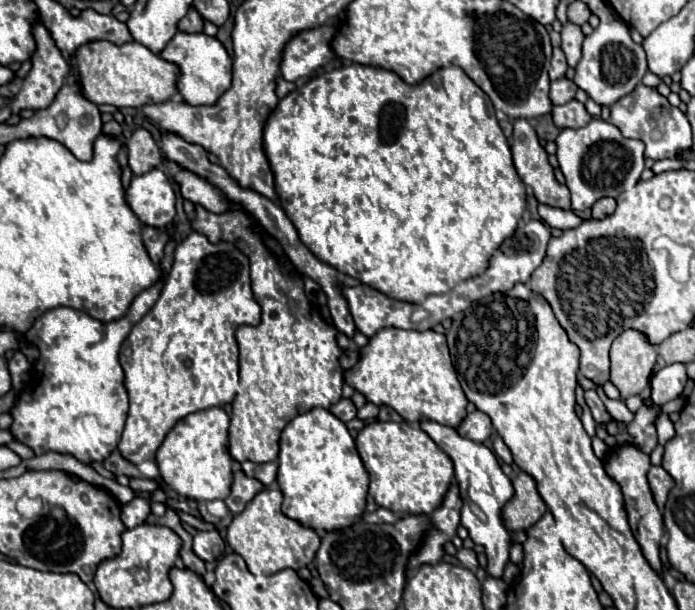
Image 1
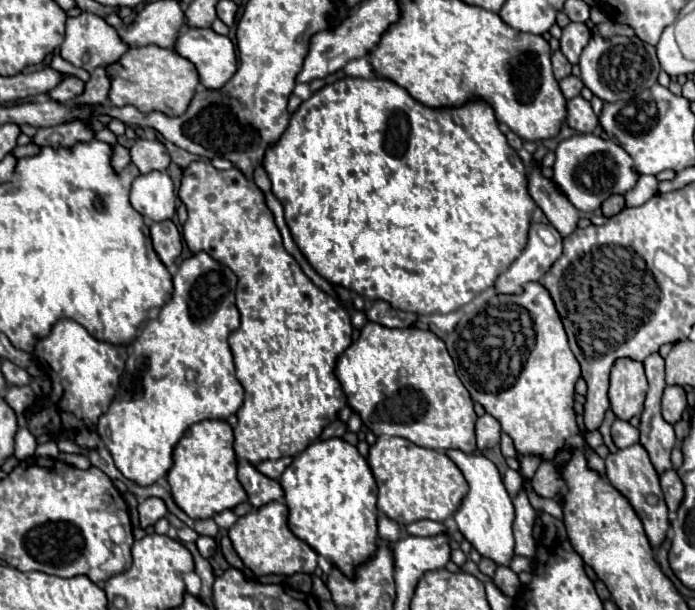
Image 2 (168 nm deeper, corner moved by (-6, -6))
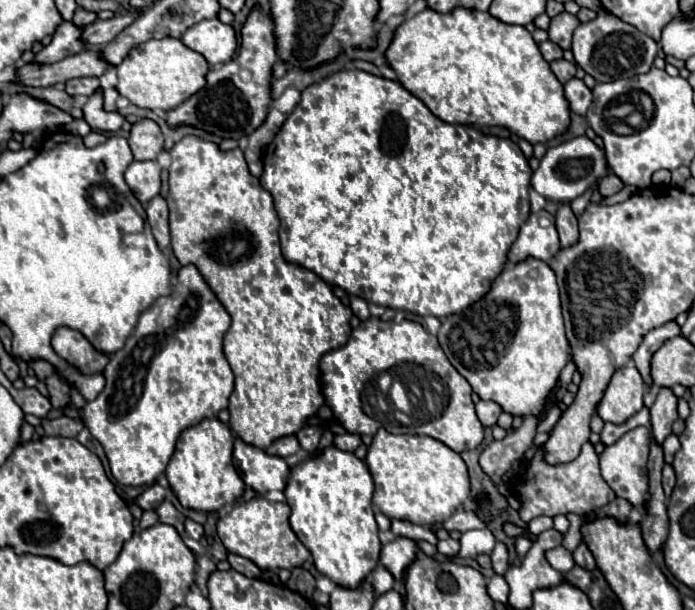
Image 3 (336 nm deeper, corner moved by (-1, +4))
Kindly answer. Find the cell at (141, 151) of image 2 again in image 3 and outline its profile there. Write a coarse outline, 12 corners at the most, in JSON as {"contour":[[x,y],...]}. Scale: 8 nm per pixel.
{"contour":[[153,120],[131,128],[129,146],[135,160],[155,160],[163,134]]}

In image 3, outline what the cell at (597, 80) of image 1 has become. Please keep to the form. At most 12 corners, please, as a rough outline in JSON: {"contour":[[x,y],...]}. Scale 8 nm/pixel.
{"contour":[[603,10],[575,30],[597,82],[647,72],[657,42]]}

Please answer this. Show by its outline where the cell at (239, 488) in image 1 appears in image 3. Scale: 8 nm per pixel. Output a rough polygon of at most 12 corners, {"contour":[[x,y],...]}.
{"contour":[[237,438],[233,464],[257,494],[285,490],[283,458]]}

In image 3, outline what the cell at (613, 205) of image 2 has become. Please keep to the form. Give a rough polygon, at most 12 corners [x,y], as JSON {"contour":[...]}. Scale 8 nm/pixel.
{"contour":[[615,174],[605,176],[597,190],[601,196],[617,194],[623,188]]}

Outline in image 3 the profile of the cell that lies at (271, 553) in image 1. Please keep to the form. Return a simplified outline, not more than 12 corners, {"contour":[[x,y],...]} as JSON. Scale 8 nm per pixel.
{"contour":[[263,496],[219,518],[223,546],[261,570],[301,566],[311,552],[289,506]]}

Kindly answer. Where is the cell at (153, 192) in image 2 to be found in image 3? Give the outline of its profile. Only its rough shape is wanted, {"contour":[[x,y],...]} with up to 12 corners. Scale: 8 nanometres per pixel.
{"contour":[[131,162],[125,182],[141,204],[159,196],[161,166]]}

